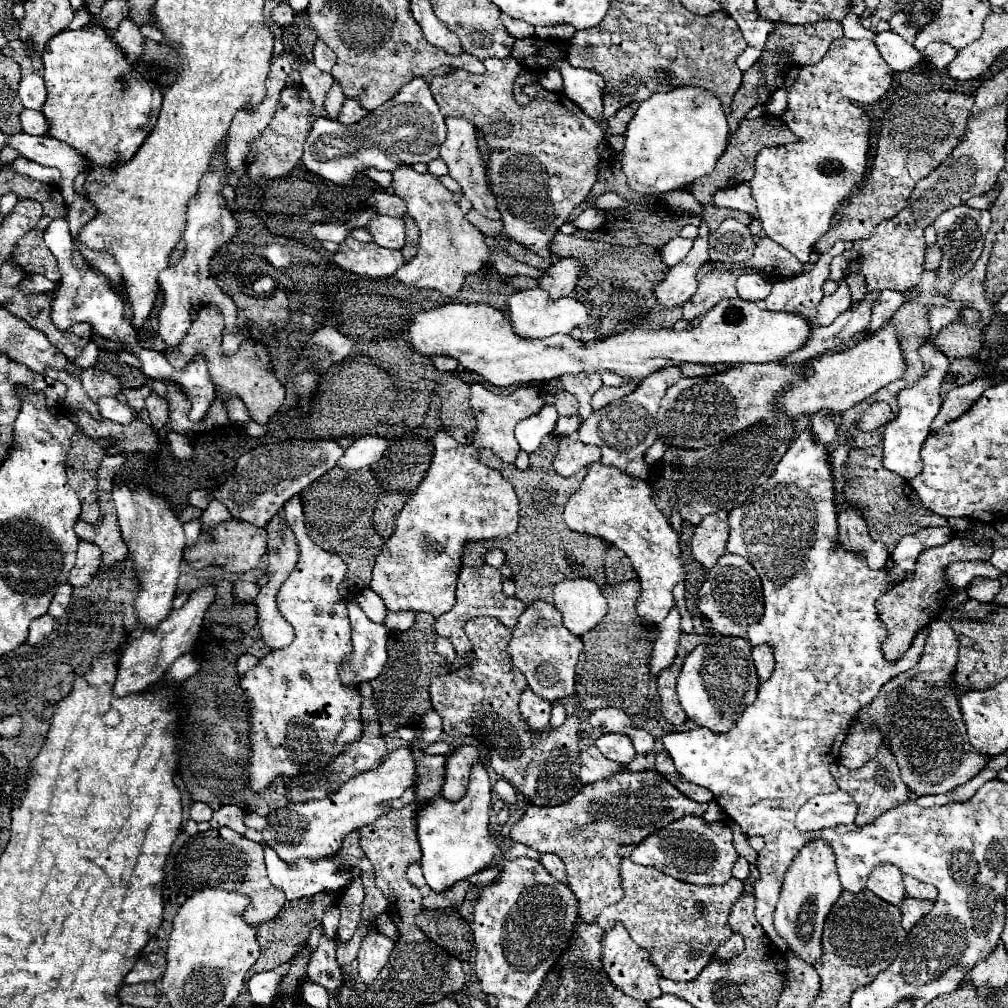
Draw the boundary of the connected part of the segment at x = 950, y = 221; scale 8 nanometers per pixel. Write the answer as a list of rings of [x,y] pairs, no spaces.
[[[961,204],[961,206],[955,206],[955,208],[941,212],[941,216],[933,224],[937,233],[937,242],[943,252],[941,265],[936,270],[937,280],[934,288],[937,293],[949,296],[954,281],[973,268],[973,264],[977,262],[977,258],[983,250],[983,240],[985,240],[985,234],[989,230],[989,224],[991,224],[989,210],[977,210],[977,208],[971,208],[967,204]]]

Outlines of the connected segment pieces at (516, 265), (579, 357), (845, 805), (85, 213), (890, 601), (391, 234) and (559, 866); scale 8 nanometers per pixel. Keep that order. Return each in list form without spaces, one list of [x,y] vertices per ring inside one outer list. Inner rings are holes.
[[[503,251],[493,252],[489,257],[489,263],[499,274],[505,276],[512,277],[523,274],[523,276],[535,278],[535,280],[539,280],[539,276],[543,276],[543,270],[537,270],[537,268],[517,262]]]
[[[727,298],[715,304],[697,326],[683,330],[683,332],[671,332],[671,330],[639,330],[631,328],[625,330],[623,334],[605,338],[605,340],[593,340],[589,344],[577,342],[567,334],[555,334],[549,338],[541,340],[531,340],[531,338],[521,338],[515,336],[511,324],[505,320],[505,316],[487,304],[443,304],[431,310],[419,310],[415,312],[415,318],[411,320],[407,328],[407,342],[409,346],[431,358],[431,356],[451,356],[455,358],[461,366],[467,370],[483,376],[489,384],[507,388],[523,382],[543,382],[551,378],[559,378],[563,374],[577,374],[577,372],[605,372],[613,370],[623,376],[631,376],[633,380],[641,380],[643,376],[651,374],[657,368],[663,366],[677,366],[681,362],[695,362],[695,364],[741,364],[741,362],[753,362],[753,364],[763,364],[763,362],[775,362],[787,358],[791,352],[803,348],[811,336],[811,324],[807,318],[793,314],[793,312],[771,312],[759,308],[755,302],[743,300],[743,298]]]
[[[843,790],[833,794],[821,794],[805,802],[797,814],[799,832],[815,832],[839,824],[853,824],[857,814],[857,804]]]
[[[75,194],[75,200],[69,206],[69,214],[67,214],[67,224],[69,224],[69,230],[73,232],[73,236],[77,236],[79,228],[87,220],[91,220],[91,216],[95,216],[95,208],[85,200],[85,196]]]
[[[953,538],[945,546],[936,546],[921,552],[917,566],[915,566],[915,572],[919,570],[919,580],[915,574],[911,580],[895,584],[895,588],[891,588],[887,592],[887,596],[881,596],[877,600],[877,614],[889,630],[889,638],[883,644],[885,658],[891,662],[897,660],[911,646],[917,630],[939,618],[939,612],[945,608],[943,598],[947,598],[947,594],[951,592],[951,588],[945,582],[947,564],[961,560],[989,560],[991,554],[993,554],[991,544],[973,544],[973,542],[967,542],[963,538]]]
[[[377,214],[367,228],[373,242],[391,250],[402,250],[406,244],[405,224],[403,218]]]
[[[541,854],[541,864],[547,868],[547,872],[551,872],[551,876],[555,876],[561,882],[567,882],[565,866],[563,866],[563,860],[559,860],[559,856],[555,856],[555,854]]]

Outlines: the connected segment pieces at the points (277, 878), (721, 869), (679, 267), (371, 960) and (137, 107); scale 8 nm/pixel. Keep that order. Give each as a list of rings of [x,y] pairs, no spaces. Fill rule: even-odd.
[[[261,844],[263,846],[263,852],[265,852],[265,864],[267,864],[267,874],[269,874],[269,880],[275,888],[283,890],[287,900],[299,900],[299,898],[305,898],[305,896],[313,896],[313,894],[319,894],[319,892],[331,892],[331,890],[341,890],[347,886],[349,878],[351,878],[351,866],[339,866],[333,858],[329,860],[317,860],[317,862],[311,862],[311,860],[299,860],[295,864],[285,864],[267,844]]]
[[[685,816],[681,820],[675,820],[673,824],[651,834],[631,852],[631,860],[635,864],[653,866],[673,878],[699,886],[727,882],[731,878],[731,870],[737,858],[739,856],[733,848],[731,828],[723,822],[707,824],[701,816]]]
[[[697,236],[689,254],[675,264],[667,278],[657,286],[655,296],[663,306],[679,306],[697,290],[697,270],[709,262],[709,236]]]
[[[369,922],[367,924],[367,934],[361,942],[359,956],[357,956],[359,976],[365,984],[371,984],[377,978],[377,974],[385,966],[391,950],[393,950],[393,940],[389,936],[379,934],[375,922]]]
[[[89,24],[81,30],[63,30],[55,34],[45,50],[43,50],[43,62],[45,62],[45,86],[47,86],[47,100],[41,108],[43,116],[47,118],[49,132],[47,136],[69,144],[73,150],[77,150],[87,162],[89,170],[97,166],[119,166],[131,160],[131,156],[141,146],[143,138],[151,132],[155,126],[155,120],[161,110],[161,92],[157,88],[157,74],[161,70],[143,70],[129,64],[119,52],[117,44],[111,40],[111,36],[95,24]]]

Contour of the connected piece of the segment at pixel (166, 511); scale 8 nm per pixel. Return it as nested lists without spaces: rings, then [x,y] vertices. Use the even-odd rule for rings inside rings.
[[[113,488],[113,502],[117,508],[119,528],[127,540],[129,556],[133,560],[133,570],[139,582],[135,594],[135,616],[137,622],[147,630],[155,630],[161,620],[165,620],[173,610],[173,598],[177,592],[179,564],[185,548],[185,534],[163,498],[157,498],[147,488]]]

